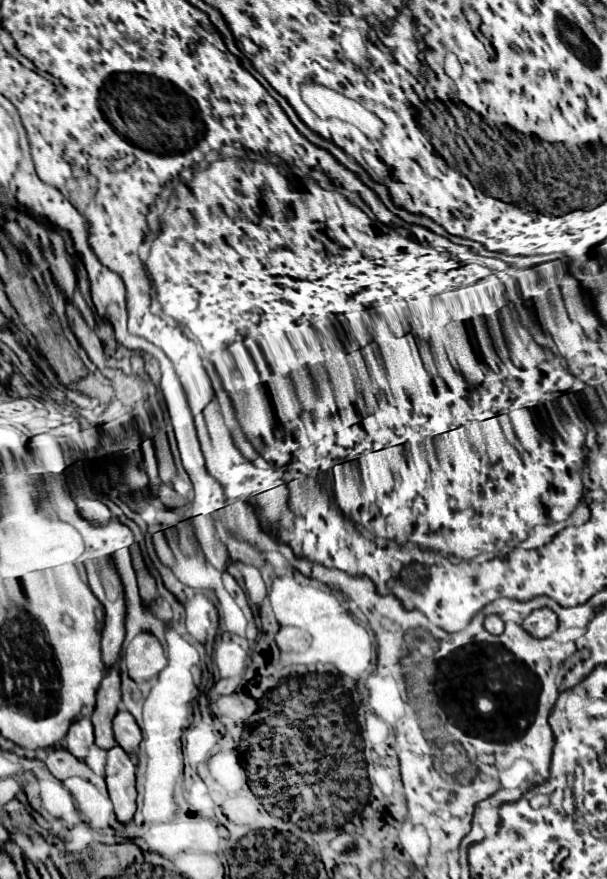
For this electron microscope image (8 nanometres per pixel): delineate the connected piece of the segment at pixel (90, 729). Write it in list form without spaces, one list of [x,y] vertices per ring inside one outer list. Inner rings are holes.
[[[90,718],[76,720],[66,734],[66,742],[68,742],[68,750],[76,758],[84,760],[88,756],[88,746],[94,742],[94,726],[92,726]]]

